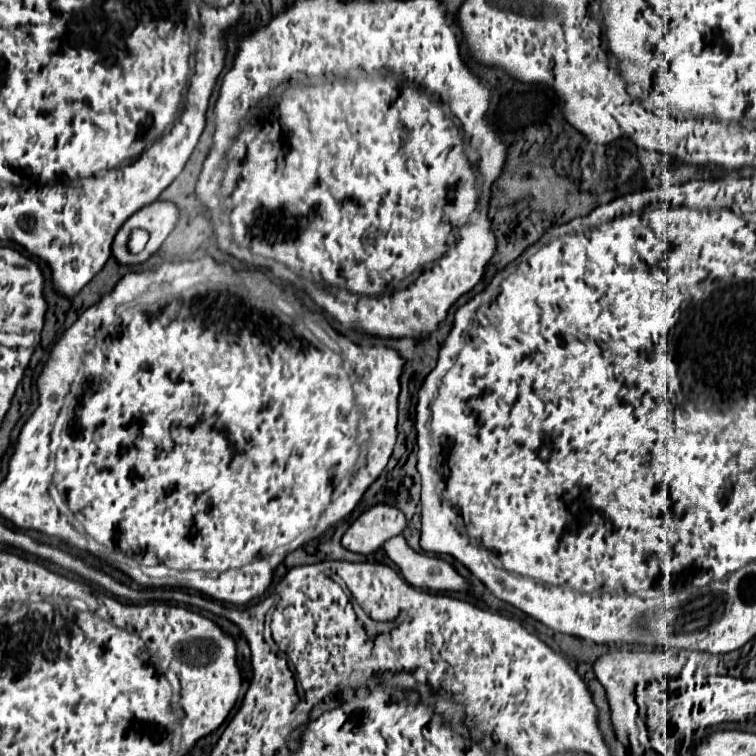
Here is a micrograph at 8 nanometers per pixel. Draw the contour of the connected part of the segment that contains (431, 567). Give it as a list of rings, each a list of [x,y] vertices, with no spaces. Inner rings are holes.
[[[404,535],[388,539],[384,551],[412,587],[430,591],[470,591],[468,579],[464,579],[452,563],[412,551]]]

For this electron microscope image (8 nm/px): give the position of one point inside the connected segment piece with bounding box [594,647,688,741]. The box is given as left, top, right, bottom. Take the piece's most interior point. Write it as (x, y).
(620, 671)

